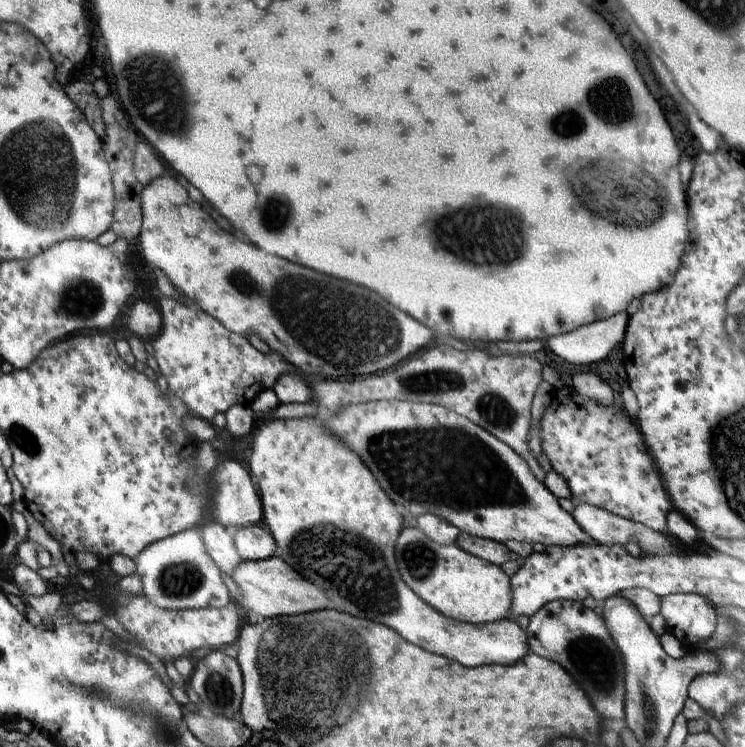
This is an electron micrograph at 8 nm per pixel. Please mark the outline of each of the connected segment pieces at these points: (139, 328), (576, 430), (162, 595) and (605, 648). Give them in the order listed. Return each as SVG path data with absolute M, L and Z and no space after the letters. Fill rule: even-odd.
M138 301L133 304L128 320L126 320L127 333L151 341L162 330L163 320L159 307L150 302Z
M572 387L556 389L540 420L539 434L542 440L542 453L550 460L552 470L568 484L575 503L603 508L606 512L639 522L658 532L666 530L667 514L674 506L636 422L628 418L628 414L621 407L614 404L604 406L594 400L588 400L578 395Z
M198 527L183 530L147 546L136 558L135 565L142 582L142 596L160 610L216 609L233 605L234 599L224 585L221 570L208 556Z
M556 600L544 604L536 614L533 614L525 630L530 651L542 658L560 662L570 674L574 674L576 680L580 680L584 692L588 692L596 710L600 710L604 718L625 718L624 658L610 638L602 617L594 610L586 608L583 601ZM554 626L562 626L566 630L566 650L564 646L560 652L548 648L550 644L546 644L546 636Z

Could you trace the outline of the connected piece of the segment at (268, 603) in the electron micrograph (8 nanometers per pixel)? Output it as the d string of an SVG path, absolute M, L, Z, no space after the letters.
M274 556L258 562L242 561L236 566L231 577L240 590L240 601L236 604L247 612L252 610L260 620L284 615L294 616L332 606L332 602L318 586L310 584L308 579L300 576L291 566L287 566L280 557Z

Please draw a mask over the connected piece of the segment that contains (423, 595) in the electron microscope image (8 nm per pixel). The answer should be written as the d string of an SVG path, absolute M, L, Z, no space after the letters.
M404 528L399 536L396 560L402 580L428 606L444 616L468 624L488 624L508 618L512 586L510 577L501 566L462 550L456 543L438 544L418 528Z

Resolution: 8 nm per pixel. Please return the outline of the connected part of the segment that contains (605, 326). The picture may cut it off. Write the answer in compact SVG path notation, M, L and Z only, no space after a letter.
M620 312L608 320L586 324L562 336L552 336L546 344L570 364L598 364L613 356L616 346L624 340L628 321L628 312Z

